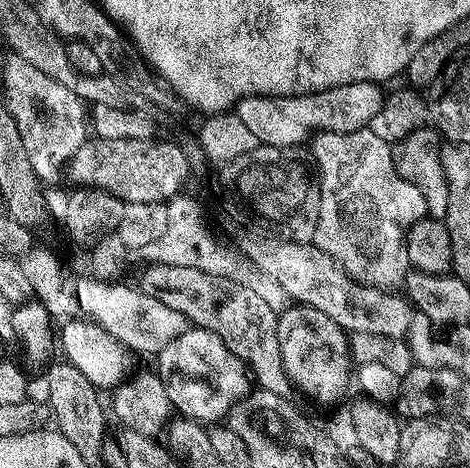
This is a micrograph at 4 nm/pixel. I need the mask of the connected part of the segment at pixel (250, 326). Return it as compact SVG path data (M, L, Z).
M150 265L139 288L169 308L179 311L194 327L217 333L227 348L245 361L258 387L276 396L290 397L293 389L283 372L279 353L278 311L269 306L258 289L201 272L195 268Z

